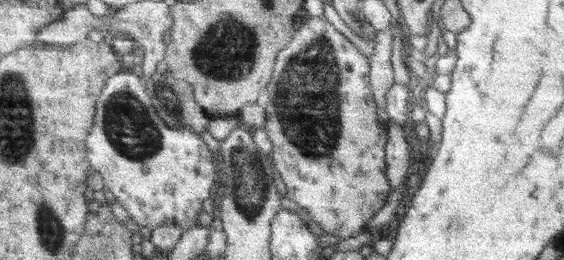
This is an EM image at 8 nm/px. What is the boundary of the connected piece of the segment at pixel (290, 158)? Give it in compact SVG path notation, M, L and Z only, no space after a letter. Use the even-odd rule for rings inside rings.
M307 16L304 18L297 31L295 37L290 43L288 50L284 50L284 54L279 54L278 68L276 68L274 80L269 90L269 102L266 106L268 112L268 125L266 130L270 135L270 139L274 142L274 153L272 159L275 162L277 172L281 174L283 182L288 188L288 197L297 202L300 206L308 210L308 214L314 222L318 223L324 231L330 235L339 236L340 239L352 238L358 236L360 232L368 230L368 223L380 215L381 208L386 206L389 196L393 191L387 170L387 147L389 142L389 130L384 128L380 122L378 114L378 103L375 98L375 91L372 86L372 61L369 56L362 54L360 49L345 34L342 34L338 27L326 16L319 17Z

